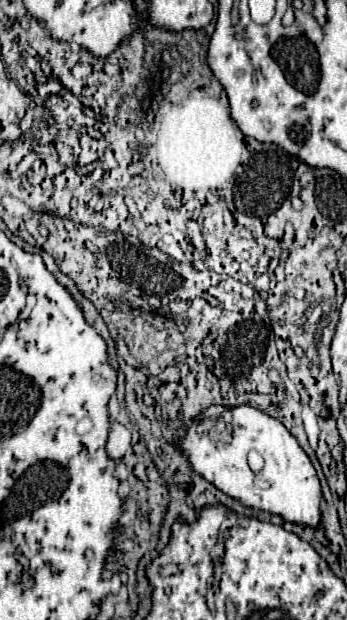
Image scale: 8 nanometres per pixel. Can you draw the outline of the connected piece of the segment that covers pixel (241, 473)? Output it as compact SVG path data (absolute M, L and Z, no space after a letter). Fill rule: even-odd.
M210 406L186 430L182 450L190 456L190 466L200 476L242 506L276 514L282 516L282 520L300 522L310 528L320 526L322 488L316 470L296 438L276 418L252 406L238 406L232 410ZM250 450L260 452L266 462L260 474L248 468L246 456Z

